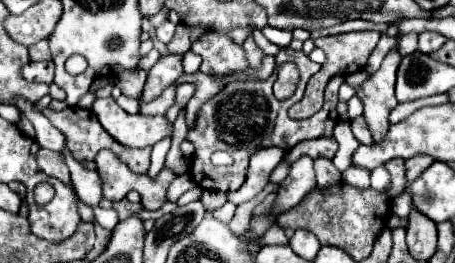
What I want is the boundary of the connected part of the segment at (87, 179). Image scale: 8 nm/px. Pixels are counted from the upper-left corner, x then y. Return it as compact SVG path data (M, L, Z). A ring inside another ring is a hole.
M67 145L64 146L62 154L71 170L71 180L73 180L75 192L79 194L79 200L83 200L89 206L99 206L99 200L103 198L103 194L101 194L101 180L97 178L97 172L87 170L79 162L75 162L71 158Z

